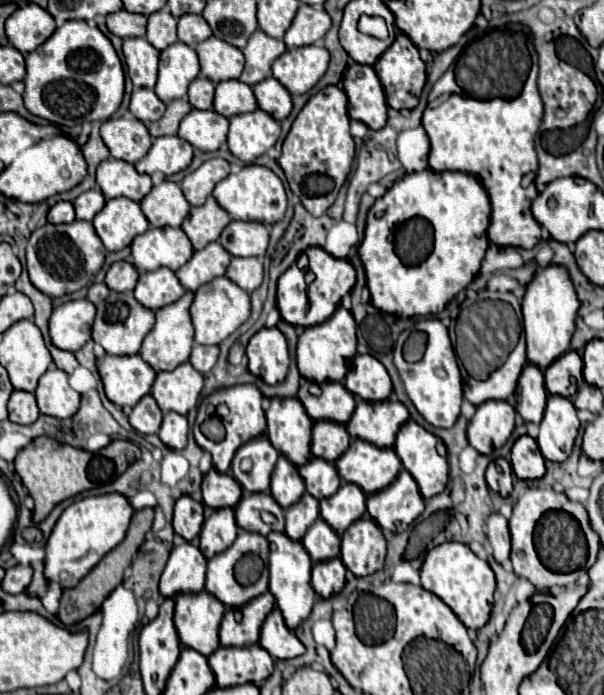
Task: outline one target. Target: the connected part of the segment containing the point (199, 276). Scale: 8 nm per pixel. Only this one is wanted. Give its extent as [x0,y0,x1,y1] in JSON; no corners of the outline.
[176,242,232,292]

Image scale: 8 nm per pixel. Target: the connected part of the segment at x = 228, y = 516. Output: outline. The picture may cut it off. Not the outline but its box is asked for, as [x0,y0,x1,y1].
[200,508,238,558]

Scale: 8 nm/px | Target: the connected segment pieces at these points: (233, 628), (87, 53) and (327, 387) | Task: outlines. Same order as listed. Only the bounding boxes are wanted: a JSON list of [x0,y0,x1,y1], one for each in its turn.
[[220,592,276,646],[24,20,124,126],[298,382,356,424]]

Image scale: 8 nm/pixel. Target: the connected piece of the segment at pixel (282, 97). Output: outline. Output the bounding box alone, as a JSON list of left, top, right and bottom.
[254,78,292,120]

